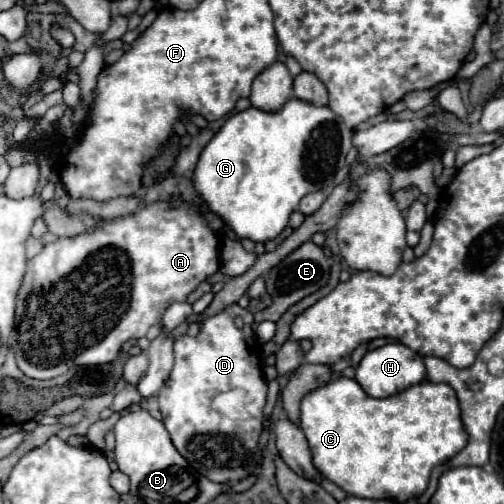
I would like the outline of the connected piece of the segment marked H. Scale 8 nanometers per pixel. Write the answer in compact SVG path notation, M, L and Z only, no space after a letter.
M400 342L386 344L386 346L380 346L376 350L366 352L356 368L358 384L362 386L362 390L368 396L374 396L374 398L394 396L394 392L402 392L402 390L410 388L410 384L420 384L420 382L424 382L424 378L426 378L424 358Z

